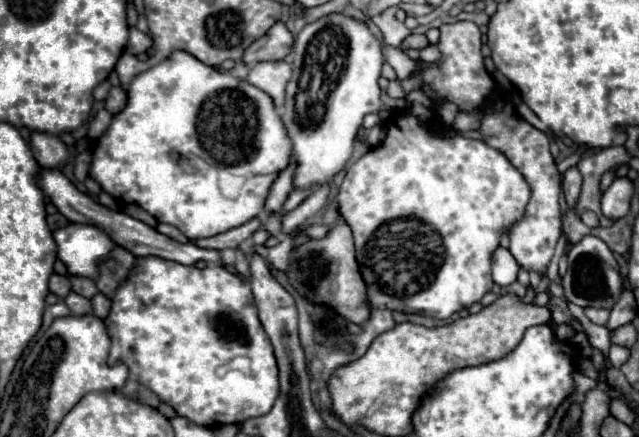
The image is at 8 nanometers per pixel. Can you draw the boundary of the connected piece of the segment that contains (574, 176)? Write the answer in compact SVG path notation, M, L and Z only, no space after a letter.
M570 168L568 172L564 172L564 180L562 180L562 190L564 190L564 196L566 196L566 204L570 208L574 208L578 196L580 196L580 190L582 190L582 174L578 172L578 168Z

